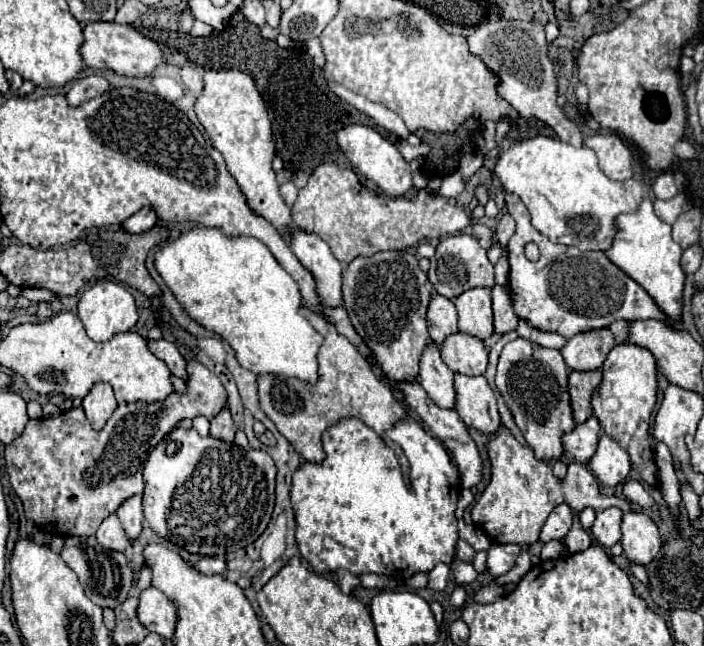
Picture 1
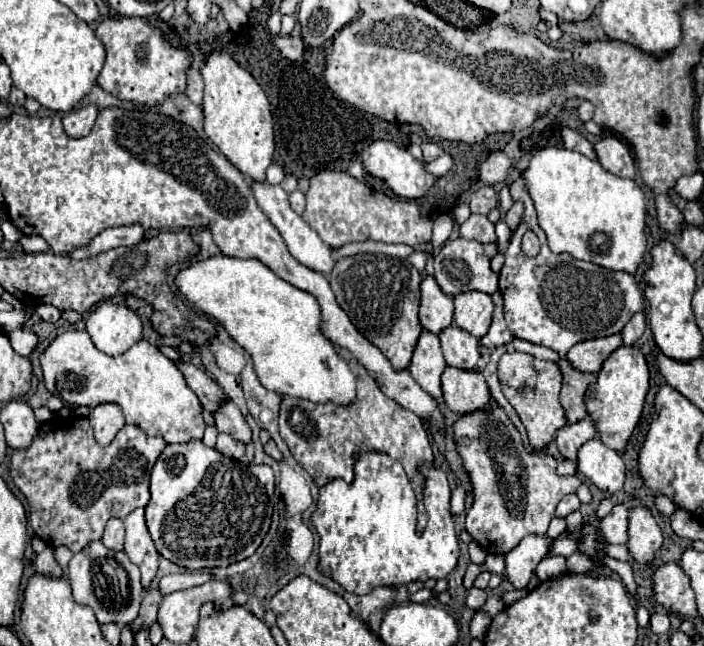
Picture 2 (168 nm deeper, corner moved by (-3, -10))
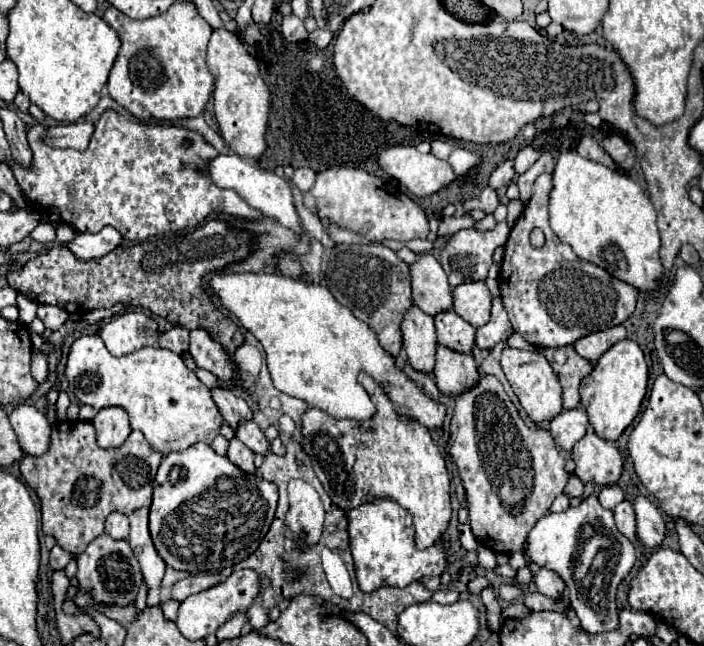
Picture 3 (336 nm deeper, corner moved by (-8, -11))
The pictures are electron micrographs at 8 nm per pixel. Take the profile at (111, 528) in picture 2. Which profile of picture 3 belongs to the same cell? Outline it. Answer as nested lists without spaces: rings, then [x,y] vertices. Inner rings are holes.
[[[113,512],[105,522],[105,532],[115,540],[125,540],[129,536],[129,520],[121,512]]]

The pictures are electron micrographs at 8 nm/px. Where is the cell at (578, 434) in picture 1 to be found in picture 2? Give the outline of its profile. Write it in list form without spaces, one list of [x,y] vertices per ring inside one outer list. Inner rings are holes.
[[[590,417],[580,419],[578,423],[572,425],[564,425],[558,429],[556,433],[556,445],[558,451],[566,457],[566,459],[576,459],[576,451],[582,443],[586,443],[588,439],[596,437],[596,429]]]

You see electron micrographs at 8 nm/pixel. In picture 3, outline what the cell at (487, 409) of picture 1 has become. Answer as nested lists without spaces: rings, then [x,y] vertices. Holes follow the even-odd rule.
[[[445,346],[437,348],[435,380],[445,396],[459,396],[479,384],[479,368],[473,356],[451,352]]]

